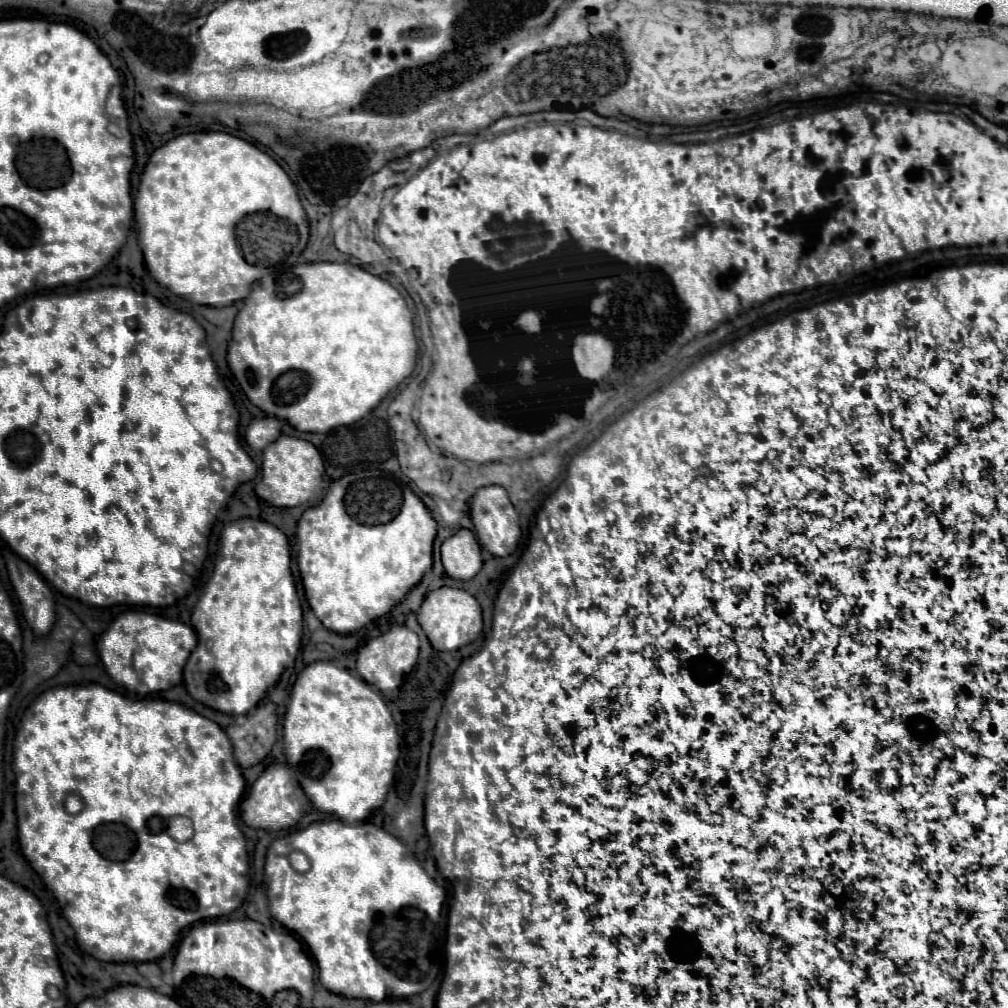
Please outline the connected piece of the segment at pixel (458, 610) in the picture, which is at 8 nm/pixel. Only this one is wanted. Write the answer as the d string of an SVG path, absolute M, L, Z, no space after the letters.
M443 586L439 590L433 590L427 594L425 602L421 604L417 612L417 622L421 624L423 632L427 634L431 646L435 650L459 650L465 644L471 644L477 640L477 636L483 630L483 620L481 620L481 606L477 600L459 588L449 588Z

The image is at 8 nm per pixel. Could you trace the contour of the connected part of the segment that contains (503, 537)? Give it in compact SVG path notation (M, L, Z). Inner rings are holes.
M485 486L479 488L477 494L471 500L471 520L475 524L475 532L479 538L479 544L493 556L509 556L515 552L517 542L521 538L521 528L519 528L519 514L515 512L513 504L509 502L509 496L503 486Z

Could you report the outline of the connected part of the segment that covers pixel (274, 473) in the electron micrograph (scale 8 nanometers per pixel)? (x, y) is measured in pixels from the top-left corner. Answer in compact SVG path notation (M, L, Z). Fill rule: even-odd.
M279 436L273 444L263 450L263 480L255 486L255 494L269 502L271 506L279 508L293 508L307 504L319 496L321 480L323 480L323 460L317 448L301 438Z

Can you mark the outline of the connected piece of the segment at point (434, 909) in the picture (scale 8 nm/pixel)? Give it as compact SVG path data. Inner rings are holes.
M341 820L313 822L309 828L301 832L293 832L285 838L273 840L267 850L265 883L271 916L309 944L321 984L333 994L375 1002L391 998L384 979L390 970L382 969L371 952L369 943L369 933L375 925L375 914L396 915L403 908L413 906L425 912L433 922L437 922L445 900L445 890L437 886L431 876L427 876L423 866L407 848L383 828L377 828L375 824L367 822L363 824L345 824ZM293 850L299 850L303 854L290 855L290 858L287 858L289 852Z

